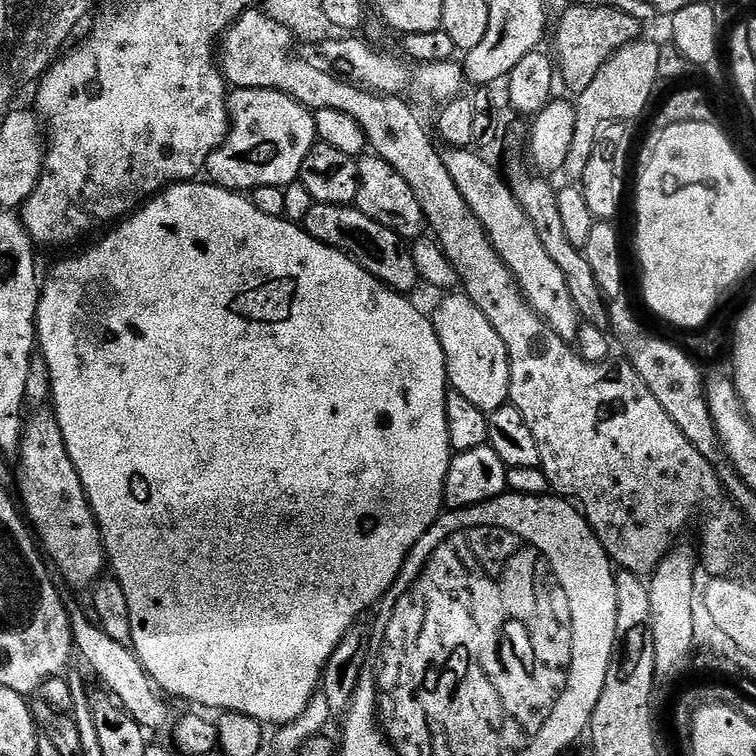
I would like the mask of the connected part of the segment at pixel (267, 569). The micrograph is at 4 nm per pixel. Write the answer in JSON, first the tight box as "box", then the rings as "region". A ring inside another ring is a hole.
{"box":[36,182,454,726],"region":[[[211,182],[200,183],[173,184],[164,189],[127,218],[119,221],[109,231],[113,232],[102,237],[93,248],[86,249],[81,256],[58,261],[49,270],[48,277],[45,275],[42,280],[40,305],[36,311],[38,352],[46,358],[46,366],[50,372],[51,411],[62,430],[70,462],[74,462],[74,470],[78,470],[78,478],[82,478],[82,486],[86,490],[86,498],[90,502],[94,518],[100,523],[100,537],[104,540],[104,555],[110,565],[111,575],[121,584],[122,591],[126,594],[132,631],[130,648],[148,672],[152,683],[157,689],[164,692],[166,690],[172,696],[181,696],[184,700],[193,700],[204,708],[216,708],[221,713],[249,715],[264,726],[283,726],[293,724],[304,713],[306,706],[310,706],[310,698],[314,698],[321,687],[324,668],[330,662],[330,654],[334,654],[338,642],[342,642],[342,638],[363,617],[360,615],[367,608],[375,609],[379,605],[396,581],[412,547],[431,530],[432,525],[445,511],[446,474],[454,455],[446,426],[446,398],[450,391],[448,371],[431,319],[425,313],[423,316],[408,301],[407,295],[397,292],[395,288],[387,288],[382,281],[362,270],[362,266],[358,266],[358,262],[354,262],[346,254],[310,238],[310,234],[299,223],[286,220],[283,216],[262,214],[262,210],[258,210],[258,206],[254,206],[247,195],[232,192],[229,188],[219,188]]]}

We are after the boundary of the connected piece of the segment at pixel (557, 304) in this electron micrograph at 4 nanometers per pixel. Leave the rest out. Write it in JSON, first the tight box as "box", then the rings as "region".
{"box":[444,148,582,342],"region":[[[448,148],[444,152],[446,170],[450,170],[450,178],[454,178],[458,194],[466,198],[466,206],[470,206],[474,218],[478,218],[482,230],[488,235],[488,241],[514,274],[516,285],[529,306],[550,325],[554,334],[569,342],[575,341],[582,321],[574,306],[574,298],[570,298],[566,274],[562,274],[559,266],[550,259],[550,254],[546,254],[534,231],[534,222],[526,218],[526,212],[514,198],[501,169],[499,172],[490,161],[479,155],[483,156],[472,148]]]}

